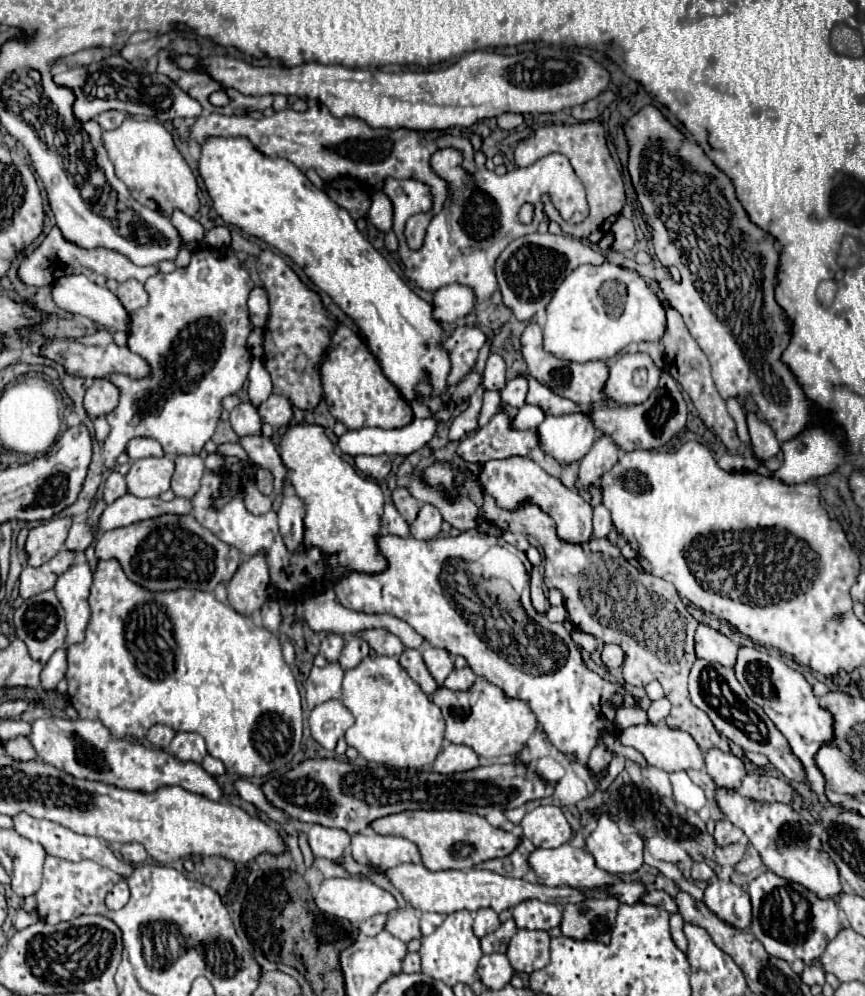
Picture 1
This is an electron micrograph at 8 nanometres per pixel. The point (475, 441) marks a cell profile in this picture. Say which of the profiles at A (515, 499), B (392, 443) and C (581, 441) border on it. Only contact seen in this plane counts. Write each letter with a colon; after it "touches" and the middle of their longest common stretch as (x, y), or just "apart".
A: touches (504, 459)
B: apart
C: touches (538, 437)

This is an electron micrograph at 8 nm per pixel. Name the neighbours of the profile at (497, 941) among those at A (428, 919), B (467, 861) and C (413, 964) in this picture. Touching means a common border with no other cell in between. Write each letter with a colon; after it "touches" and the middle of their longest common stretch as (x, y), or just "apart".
A: apart
B: apart
C: apart

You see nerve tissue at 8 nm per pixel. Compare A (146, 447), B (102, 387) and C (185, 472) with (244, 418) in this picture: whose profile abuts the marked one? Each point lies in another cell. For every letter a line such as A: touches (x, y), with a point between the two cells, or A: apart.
A: apart
B: apart
C: apart

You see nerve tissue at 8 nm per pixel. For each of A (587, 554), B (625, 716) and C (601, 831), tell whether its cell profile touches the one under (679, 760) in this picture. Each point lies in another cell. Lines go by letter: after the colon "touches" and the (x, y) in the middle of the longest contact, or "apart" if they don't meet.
A: touches (688, 733)
B: touches (633, 725)
C: apart

